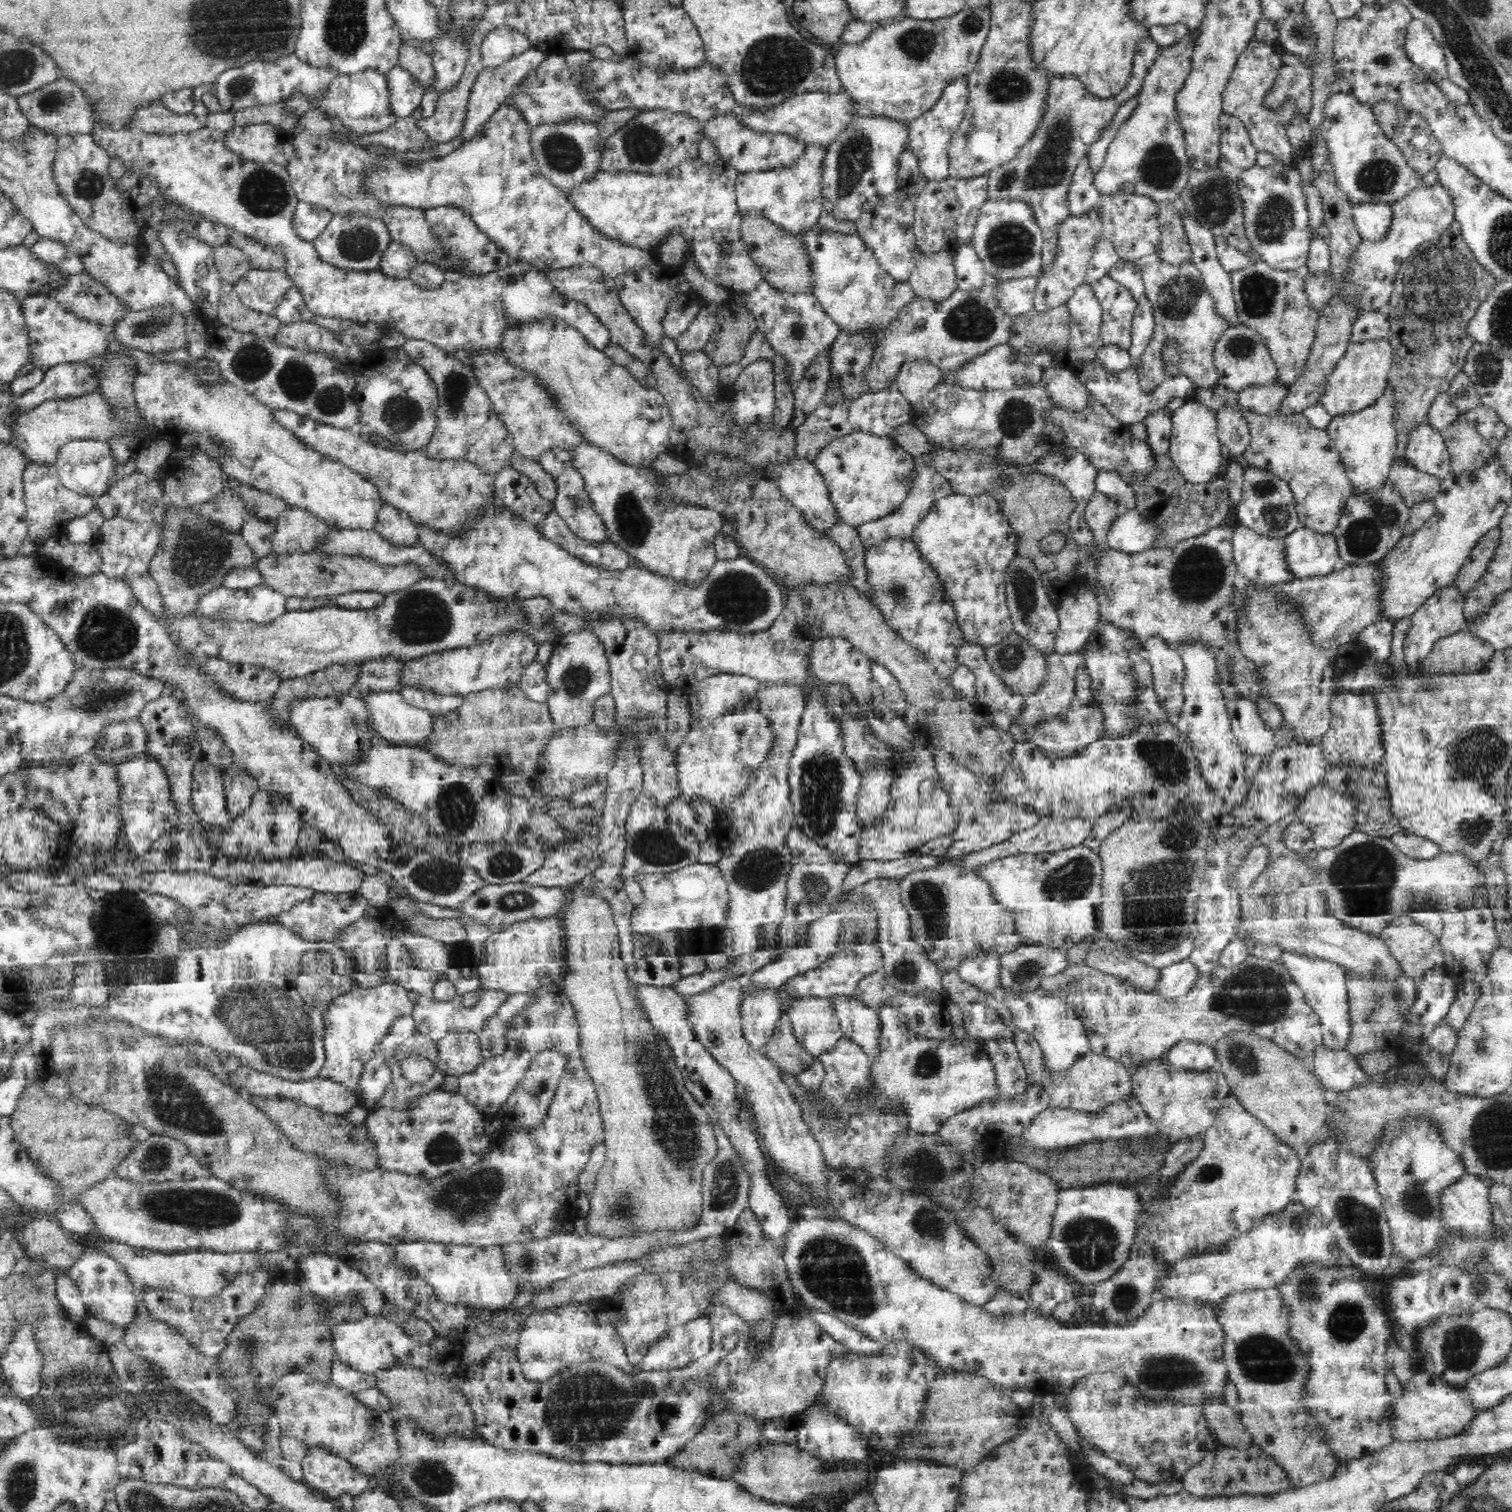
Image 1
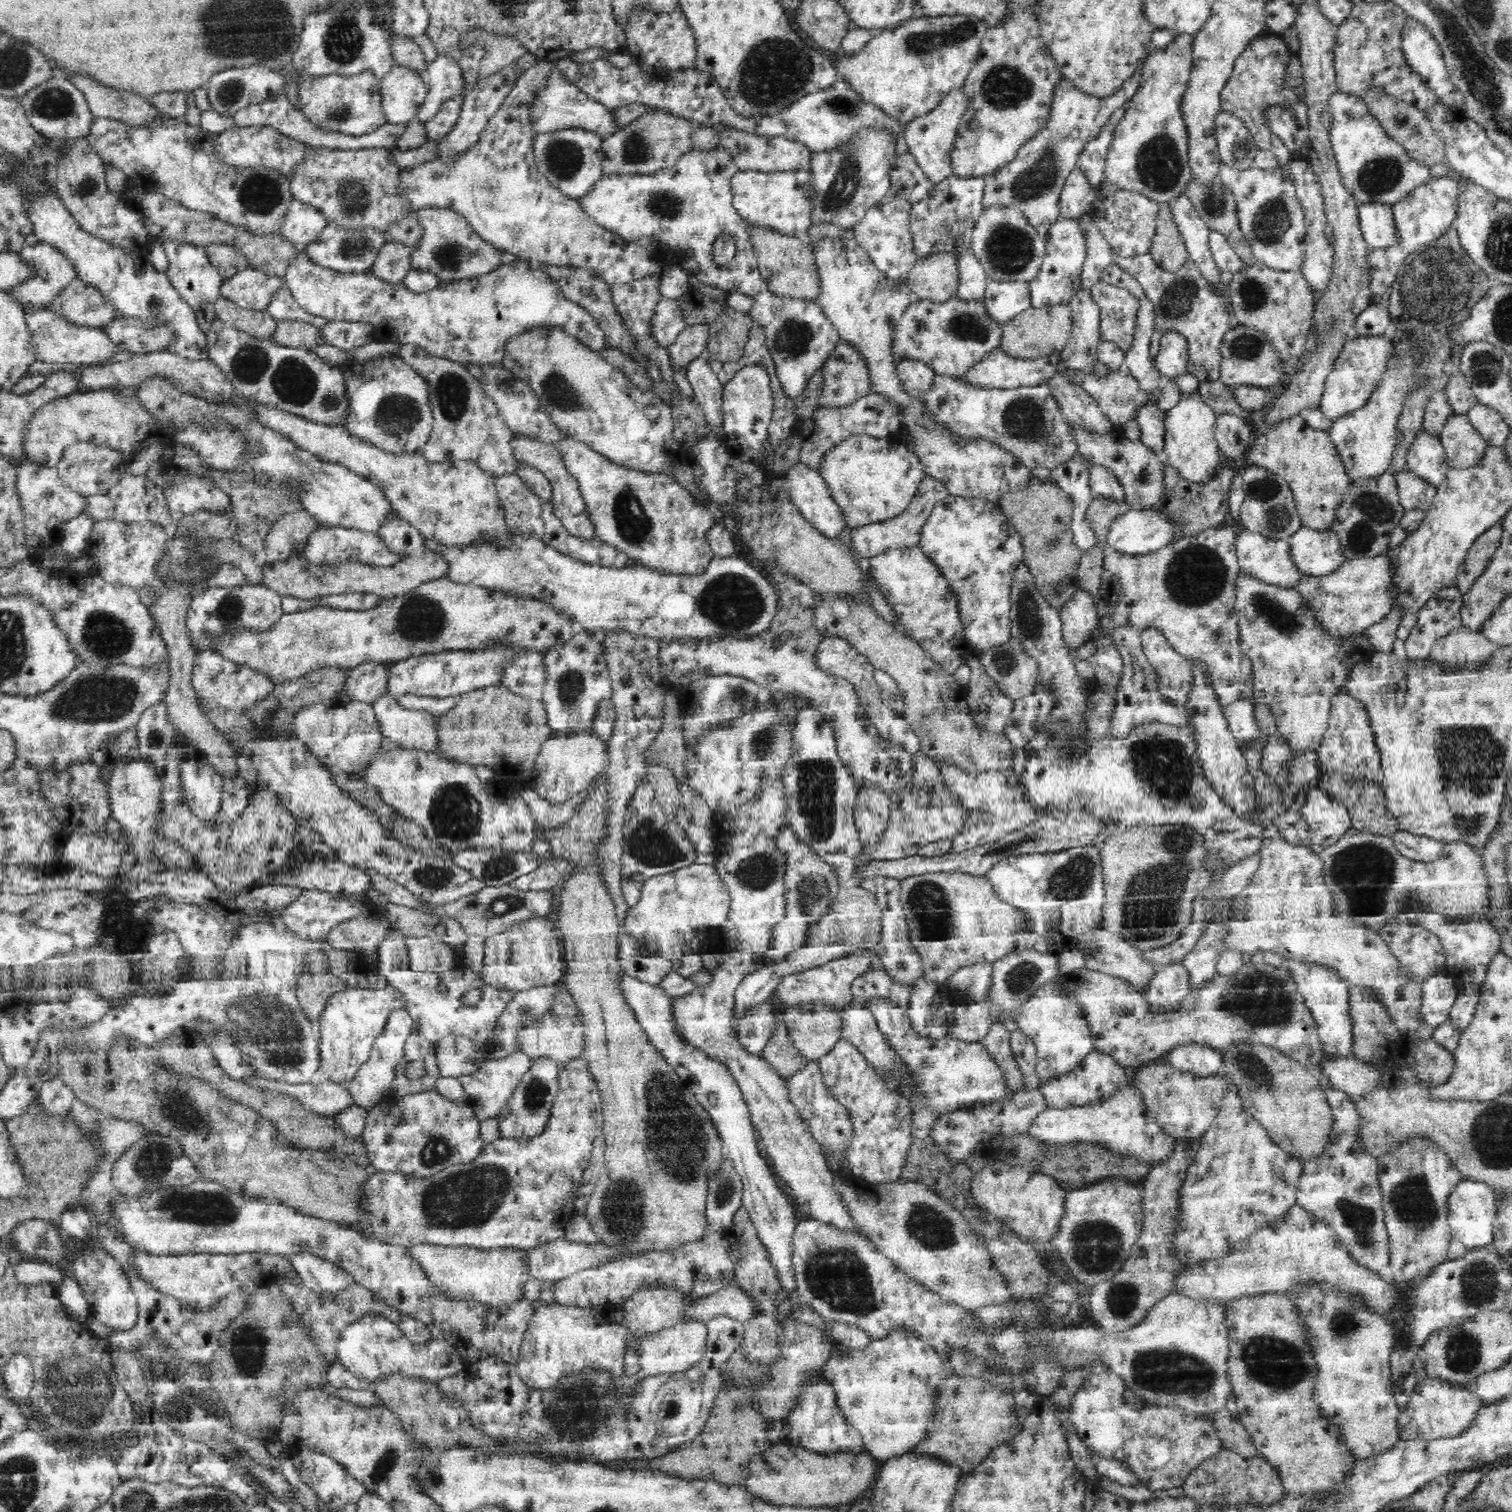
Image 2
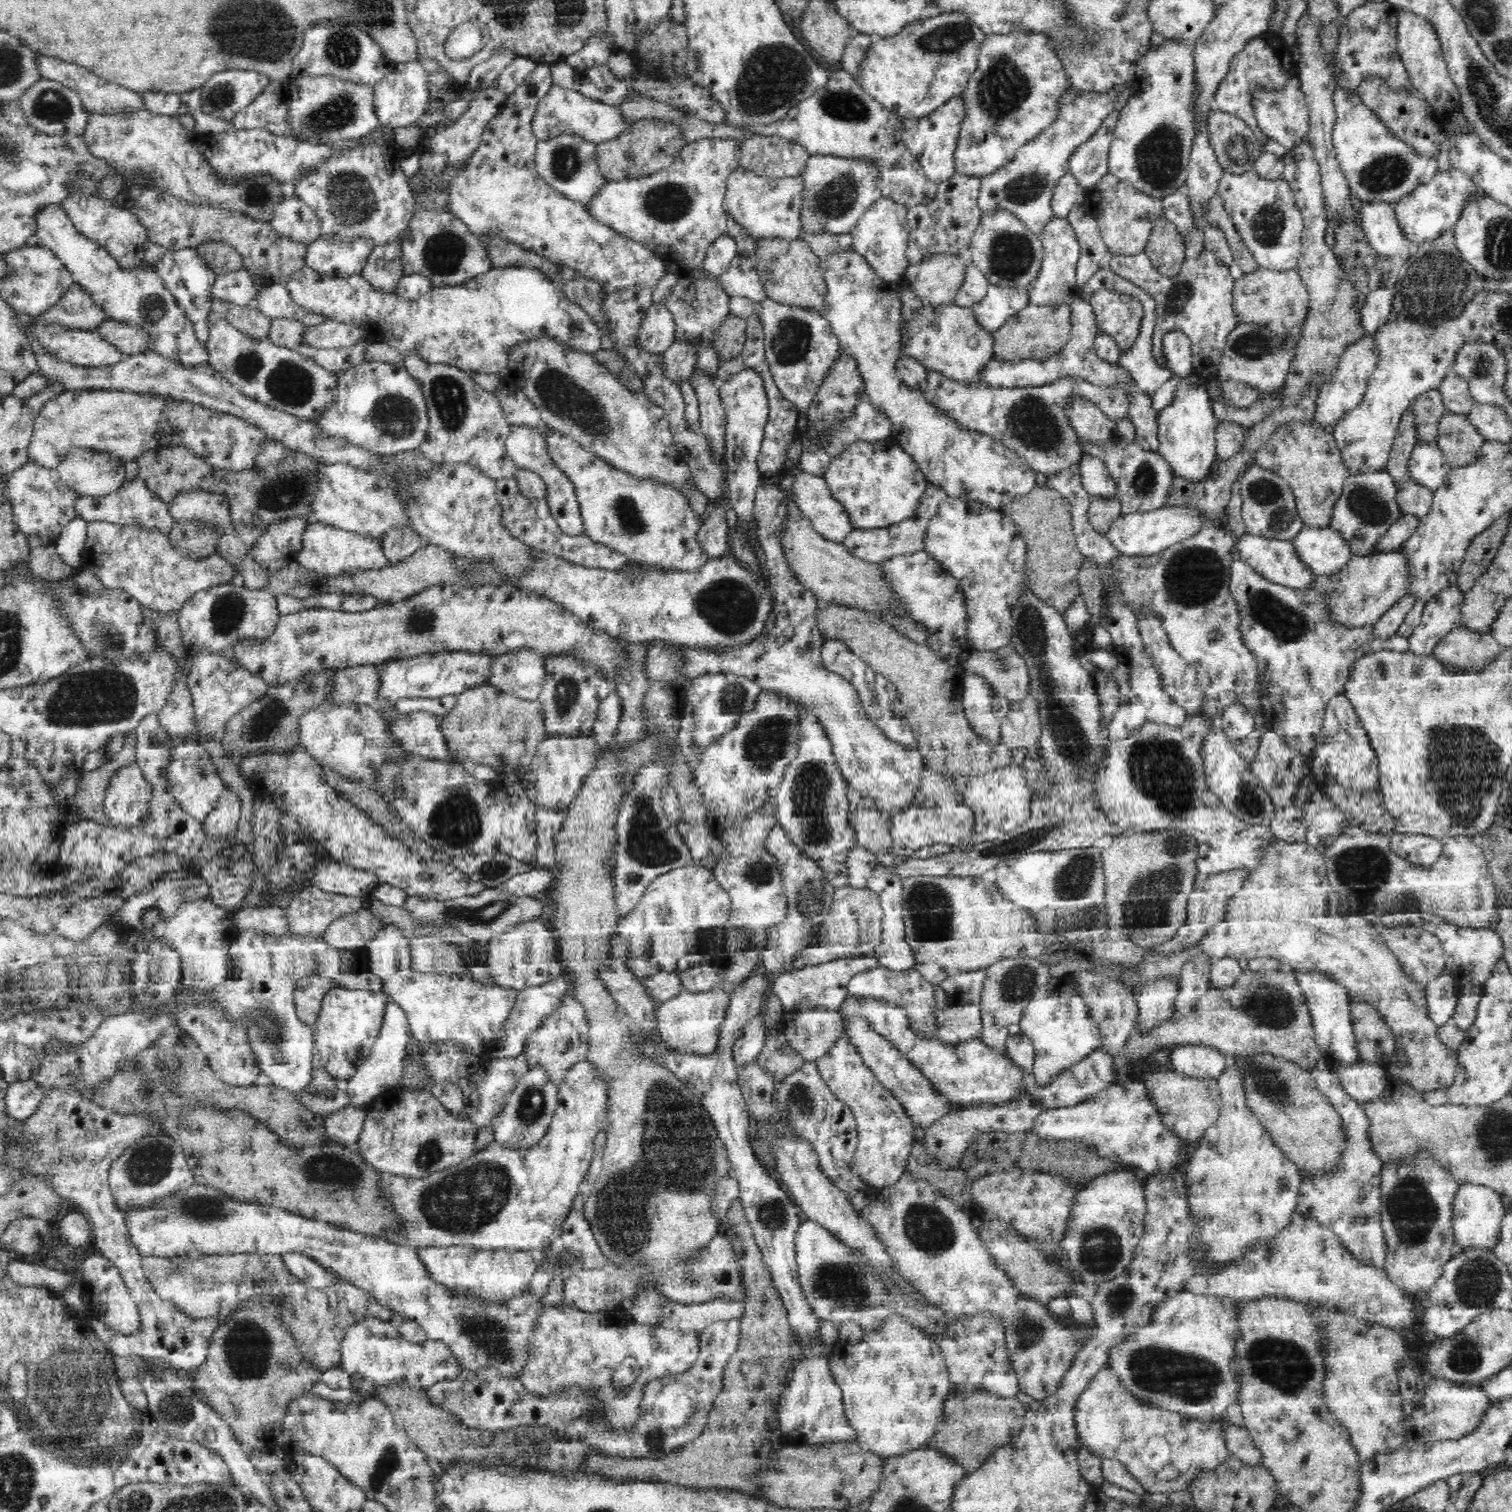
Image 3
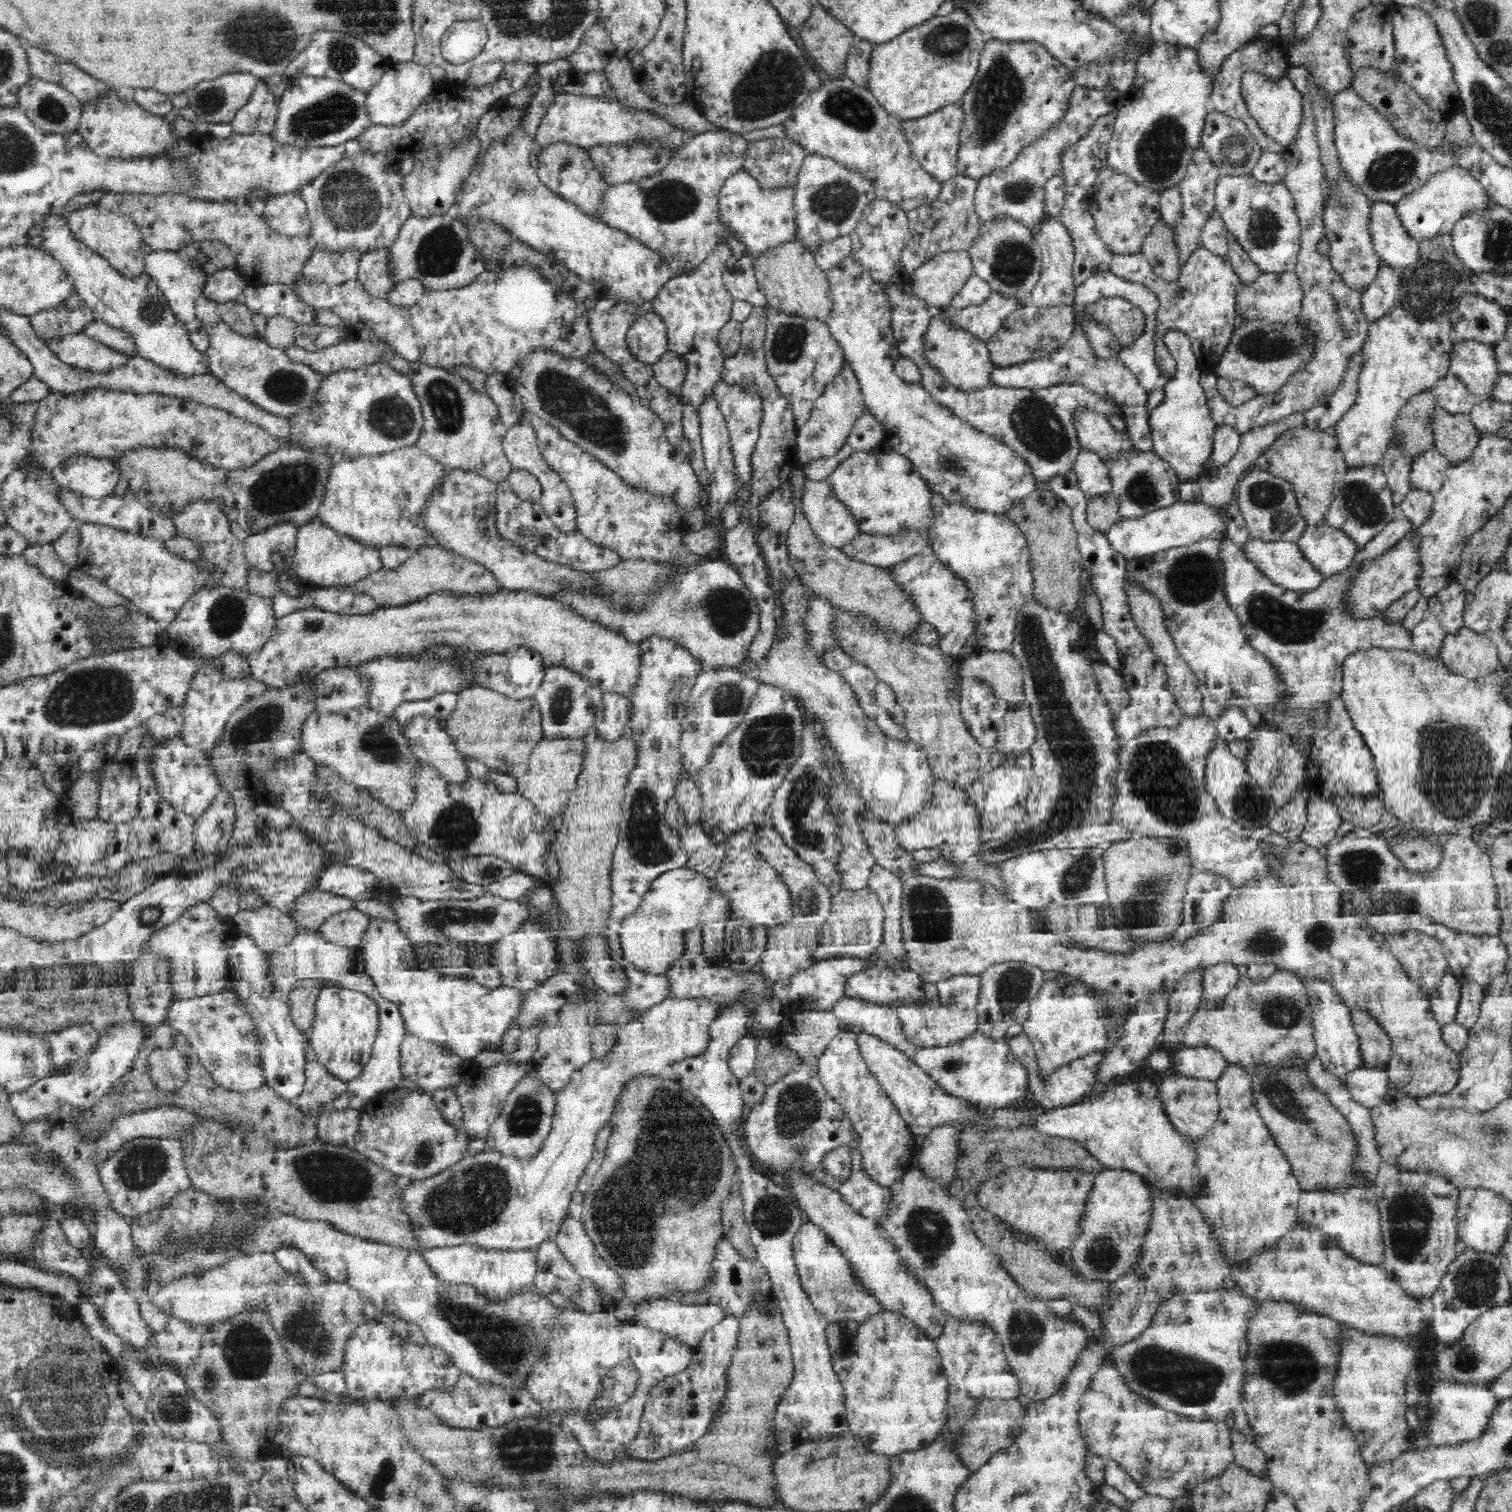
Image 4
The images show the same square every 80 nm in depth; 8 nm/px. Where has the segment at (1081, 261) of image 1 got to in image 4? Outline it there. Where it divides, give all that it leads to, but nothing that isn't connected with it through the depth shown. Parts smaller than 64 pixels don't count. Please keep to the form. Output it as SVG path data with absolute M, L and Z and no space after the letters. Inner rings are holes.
M1052 218L1042 224L1035 237L1041 248L1041 273L1031 290L1029 303L1039 307L1074 305L1077 284L1074 282L1073 264L1076 249L1070 230L1060 222L1060 219Z

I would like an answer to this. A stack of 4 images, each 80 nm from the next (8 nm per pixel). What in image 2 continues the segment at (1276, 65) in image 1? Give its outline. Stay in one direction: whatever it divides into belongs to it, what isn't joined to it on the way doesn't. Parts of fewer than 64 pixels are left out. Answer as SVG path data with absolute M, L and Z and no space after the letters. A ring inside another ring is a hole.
M1276 33L1266 34L1265 37L1258 35L1236 59L1232 76L1221 93L1222 111L1237 116L1249 128L1256 146L1273 152L1277 156L1280 167L1289 164L1292 151L1272 132L1266 112L1272 106L1288 110L1299 100L1294 92L1283 88L1285 66L1290 55L1292 53Z

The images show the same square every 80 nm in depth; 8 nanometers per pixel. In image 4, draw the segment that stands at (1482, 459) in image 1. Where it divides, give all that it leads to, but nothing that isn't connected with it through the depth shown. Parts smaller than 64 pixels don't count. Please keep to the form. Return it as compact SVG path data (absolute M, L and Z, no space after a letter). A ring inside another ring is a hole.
M1438 407L1433 418L1435 447L1454 466L1473 456L1481 433L1472 425L1469 414L1452 414Z

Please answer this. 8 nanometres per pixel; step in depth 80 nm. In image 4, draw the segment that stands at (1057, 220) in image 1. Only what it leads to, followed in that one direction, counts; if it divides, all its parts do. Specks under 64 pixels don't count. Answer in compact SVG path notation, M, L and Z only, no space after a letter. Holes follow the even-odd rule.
M1077 85L1067 103L1066 112L1057 125L1033 143L1027 144L1006 168L998 169L978 179L974 198L976 212L981 222L988 222L1000 215L1006 215L1024 225L1036 234L1046 220L1046 183L1054 176L1062 175L1062 156L1066 148L1088 136L1098 119L1115 113L1126 102L1127 94L1111 88L1090 90Z

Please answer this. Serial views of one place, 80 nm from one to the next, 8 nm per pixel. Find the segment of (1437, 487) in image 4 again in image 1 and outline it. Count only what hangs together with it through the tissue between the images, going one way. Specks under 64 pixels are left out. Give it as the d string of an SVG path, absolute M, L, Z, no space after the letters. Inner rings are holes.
M1428 420L1420 421L1408 434L1405 458L1416 469L1436 475L1440 480L1453 470L1443 432L1433 428Z

